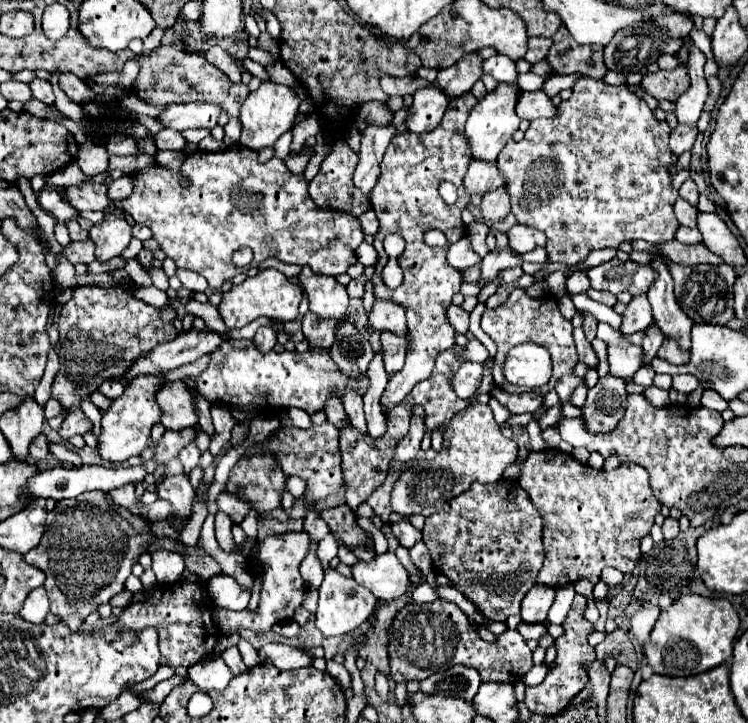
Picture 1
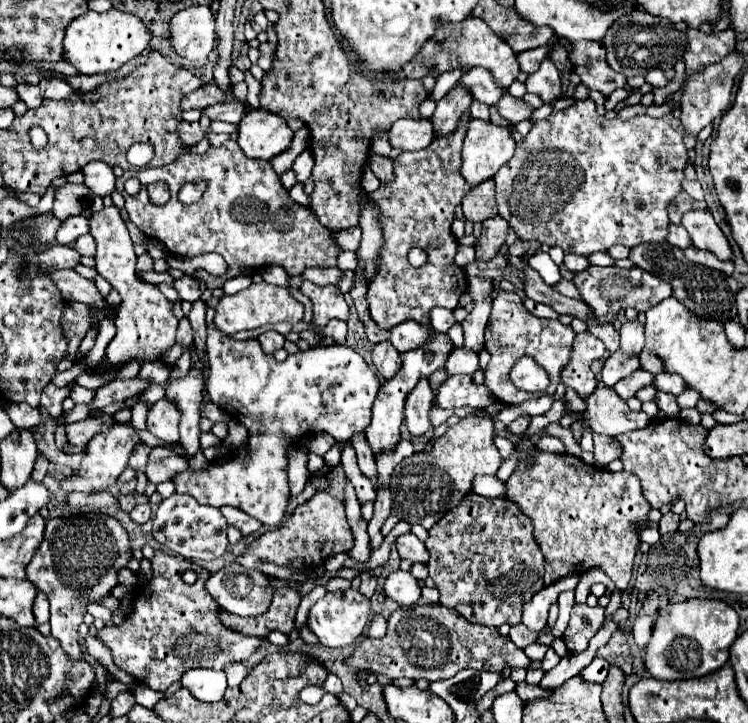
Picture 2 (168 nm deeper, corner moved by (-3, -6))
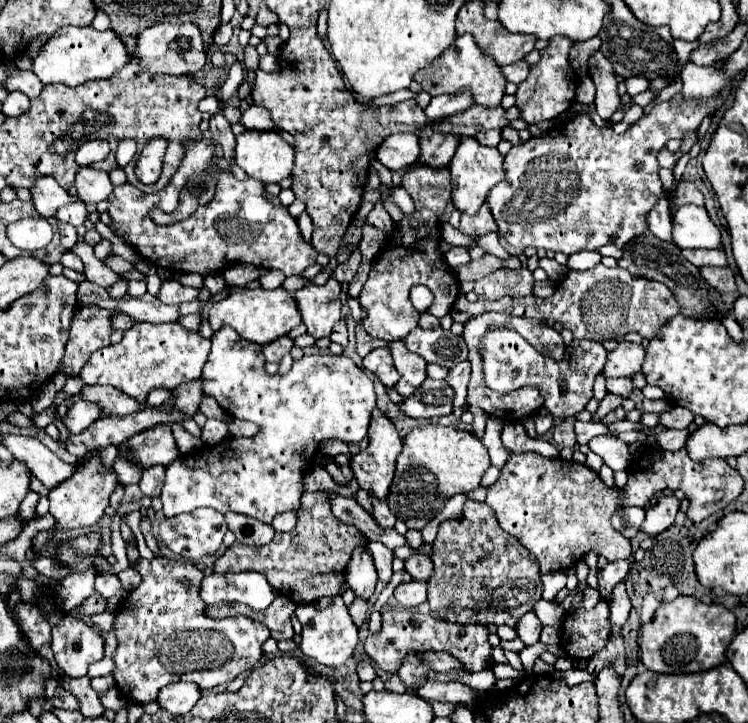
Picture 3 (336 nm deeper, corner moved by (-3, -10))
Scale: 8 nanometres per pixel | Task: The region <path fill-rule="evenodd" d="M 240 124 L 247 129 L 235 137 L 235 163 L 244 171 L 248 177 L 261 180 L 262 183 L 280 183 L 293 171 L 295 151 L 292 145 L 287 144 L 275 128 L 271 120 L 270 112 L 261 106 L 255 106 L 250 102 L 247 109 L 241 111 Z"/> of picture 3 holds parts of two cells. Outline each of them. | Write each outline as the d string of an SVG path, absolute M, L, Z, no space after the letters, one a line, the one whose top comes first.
M250 102L247 109L241 111L240 124L243 124L249 130L277 130L274 121L271 120L270 112L261 106L255 106Z
M245 129L235 137L235 163L248 177L261 180L262 183L280 183L293 171L295 151L292 145L287 144L278 133L278 130L249 130Z

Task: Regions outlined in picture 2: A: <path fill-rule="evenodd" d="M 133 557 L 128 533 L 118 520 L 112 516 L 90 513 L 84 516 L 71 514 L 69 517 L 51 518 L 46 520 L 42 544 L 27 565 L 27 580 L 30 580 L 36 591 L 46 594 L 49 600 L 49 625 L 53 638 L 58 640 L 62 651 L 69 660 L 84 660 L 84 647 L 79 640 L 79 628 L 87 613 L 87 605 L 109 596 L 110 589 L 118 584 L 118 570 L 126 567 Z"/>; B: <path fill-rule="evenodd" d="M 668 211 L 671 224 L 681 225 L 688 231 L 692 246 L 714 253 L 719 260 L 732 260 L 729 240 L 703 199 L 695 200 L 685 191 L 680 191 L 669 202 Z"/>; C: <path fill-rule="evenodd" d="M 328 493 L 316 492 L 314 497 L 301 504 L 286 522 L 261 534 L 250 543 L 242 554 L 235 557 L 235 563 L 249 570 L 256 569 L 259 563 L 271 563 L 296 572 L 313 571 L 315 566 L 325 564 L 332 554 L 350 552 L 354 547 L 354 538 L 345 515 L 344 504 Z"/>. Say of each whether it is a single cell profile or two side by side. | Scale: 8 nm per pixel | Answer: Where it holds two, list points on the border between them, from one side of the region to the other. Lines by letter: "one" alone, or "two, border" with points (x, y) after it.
A: one
B: two, border (706, 209), (687, 211), (680, 218), (681, 224)
C: one

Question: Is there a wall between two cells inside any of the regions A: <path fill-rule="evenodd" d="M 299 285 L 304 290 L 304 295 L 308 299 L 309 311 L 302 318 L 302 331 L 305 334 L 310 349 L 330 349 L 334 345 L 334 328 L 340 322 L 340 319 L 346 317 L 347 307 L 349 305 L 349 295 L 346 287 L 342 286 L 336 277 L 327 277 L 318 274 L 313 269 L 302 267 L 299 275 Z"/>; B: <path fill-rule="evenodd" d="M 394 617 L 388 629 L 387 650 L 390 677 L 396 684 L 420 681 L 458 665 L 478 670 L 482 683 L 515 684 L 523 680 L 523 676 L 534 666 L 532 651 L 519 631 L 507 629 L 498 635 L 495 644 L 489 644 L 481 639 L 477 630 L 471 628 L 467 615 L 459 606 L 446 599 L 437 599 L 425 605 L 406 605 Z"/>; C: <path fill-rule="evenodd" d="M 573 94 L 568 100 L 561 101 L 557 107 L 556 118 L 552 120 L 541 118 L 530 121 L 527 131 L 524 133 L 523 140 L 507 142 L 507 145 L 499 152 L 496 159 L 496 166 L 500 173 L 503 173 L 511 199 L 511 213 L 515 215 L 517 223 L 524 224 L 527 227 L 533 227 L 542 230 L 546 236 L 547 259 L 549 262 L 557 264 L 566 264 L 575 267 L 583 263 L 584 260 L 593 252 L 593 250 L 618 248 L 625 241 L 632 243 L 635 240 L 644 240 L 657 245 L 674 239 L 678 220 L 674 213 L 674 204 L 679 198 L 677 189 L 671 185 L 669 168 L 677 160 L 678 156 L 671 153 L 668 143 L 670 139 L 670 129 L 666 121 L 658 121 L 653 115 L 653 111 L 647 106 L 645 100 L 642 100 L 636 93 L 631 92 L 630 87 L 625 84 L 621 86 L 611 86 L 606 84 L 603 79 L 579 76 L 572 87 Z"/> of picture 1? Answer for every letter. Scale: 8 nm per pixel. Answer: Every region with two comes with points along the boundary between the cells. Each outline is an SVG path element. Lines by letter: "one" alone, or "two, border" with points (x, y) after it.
A: two, border (309, 311), (321, 317), (331, 317), (339, 320)
B: one
C: one

